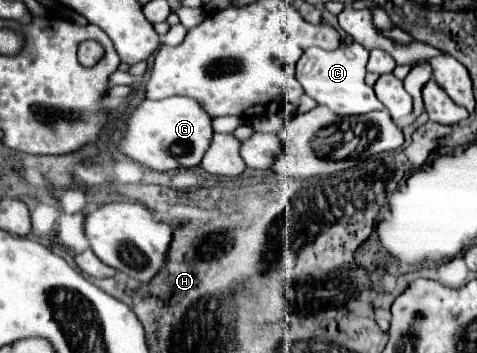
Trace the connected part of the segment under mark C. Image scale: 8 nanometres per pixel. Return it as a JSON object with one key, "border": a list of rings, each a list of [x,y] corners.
{"border":[[[352,42],[348,46],[336,48],[332,52],[322,48],[308,48],[304,56],[298,62],[296,76],[304,88],[304,92],[316,100],[318,104],[328,106],[332,112],[340,116],[354,116],[354,114],[368,114],[374,110],[382,110],[382,102],[376,98],[374,88],[370,88],[364,82],[366,76],[366,62],[370,52],[360,46],[358,42]]]}

